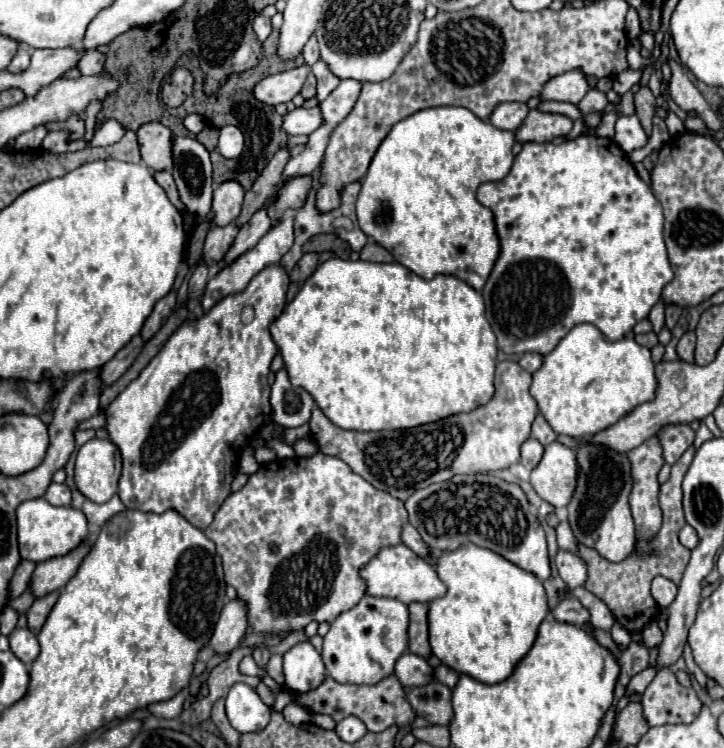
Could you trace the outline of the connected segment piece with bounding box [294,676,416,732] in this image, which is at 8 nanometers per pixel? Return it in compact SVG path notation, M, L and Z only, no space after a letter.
M330 676L312 692L306 694L294 694L298 704L314 714L328 714L336 722L344 720L346 716L360 718L370 732L382 732L390 726L410 726L416 720L416 712L412 712L412 706L408 700L404 700L404 686L396 676L388 676L382 682L374 686L354 686L354 684L338 684Z

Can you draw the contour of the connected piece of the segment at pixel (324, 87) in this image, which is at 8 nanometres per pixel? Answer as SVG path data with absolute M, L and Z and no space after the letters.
M318 60L312 66L312 72L314 72L316 80L318 80L318 84L316 84L316 98L318 98L318 104L320 104L338 86L340 80L326 68L326 64L322 60Z

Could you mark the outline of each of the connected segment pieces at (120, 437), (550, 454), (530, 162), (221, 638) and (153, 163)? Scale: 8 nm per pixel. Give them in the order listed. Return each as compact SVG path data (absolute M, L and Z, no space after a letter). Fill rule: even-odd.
M268 266L252 278L246 290L222 298L204 316L182 322L140 376L132 380L106 408L108 436L122 454L118 496L126 508L156 514L174 508L200 530L206 530L212 524L220 504L232 494L230 484L234 480L238 454L234 442L252 440L272 412L268 374L270 362L278 354L278 346L270 336L270 324L286 306L288 284L290 280L282 266ZM246 306L254 310L254 320L250 324L242 324L240 320Z
M552 442L544 448L540 464L532 470L530 484L540 498L550 502L554 508L562 508L572 500L578 470L576 454L568 446Z
M582 134L574 140L566 140L564 144L534 144L528 142L522 146L522 152L514 158L512 170L510 174L500 180L500 182L486 182L478 188L476 192L476 200L490 208L494 212L496 218L496 230L500 236L500 256L496 260L496 266L488 278L488 282L482 288L482 296L486 302L486 318L496 334L498 340L498 348L504 350L506 354L524 354L524 352L538 352L542 356L546 356L548 352L552 352L552 348L556 348L556 344L568 334L570 328L574 328L576 324L588 322L594 324L608 342L616 342L622 340L626 332L630 332L634 328L636 322L644 320L650 312L650 308L660 300L662 288L672 280L672 268L668 262L668 254L666 254L666 244L662 238L662 226L664 226L664 216L662 216L662 206L660 202L654 198L650 186L640 180L640 176L636 174L632 162L628 160L626 152L612 140L608 138L600 138L594 134Z
M238 598L230 600L222 608L222 614L216 622L216 628L214 628L214 634L208 642L208 646L216 654L230 654L240 644L246 630L248 630L248 622L246 622L244 604Z
M148 122L138 128L138 144L142 162L150 170L170 170L172 168L172 152L170 152L170 140L172 132L170 128L162 126L160 122Z

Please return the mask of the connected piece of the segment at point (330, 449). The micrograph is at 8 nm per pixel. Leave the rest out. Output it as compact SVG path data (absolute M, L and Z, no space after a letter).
M498 362L496 372L498 378L494 382L498 382L498 396L494 394L488 404L468 414L456 414L410 430L354 432L338 428L320 408L316 408L310 418L312 438L322 454L338 456L372 486L392 494L398 500L406 500L412 492L434 482L450 480L456 474L478 474L508 468L520 462L520 446L530 438L530 428L538 414L538 406L528 392L532 374L524 372L518 362Z

